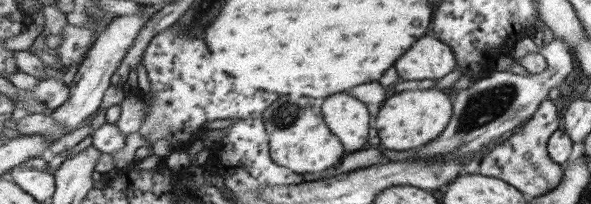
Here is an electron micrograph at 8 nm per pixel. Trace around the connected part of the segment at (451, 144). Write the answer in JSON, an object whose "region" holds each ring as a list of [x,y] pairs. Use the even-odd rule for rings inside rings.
{"region":[[[552,38],[539,53],[546,60],[542,73],[519,75],[512,72],[492,70],[488,77],[478,79],[454,95],[453,115],[448,127],[442,131],[442,139],[434,139],[428,147],[420,147],[416,157],[462,158],[466,173],[476,173],[481,159],[482,147],[502,137],[502,134],[530,119],[547,97],[548,91],[560,85],[575,65],[574,52],[566,42]]]}

